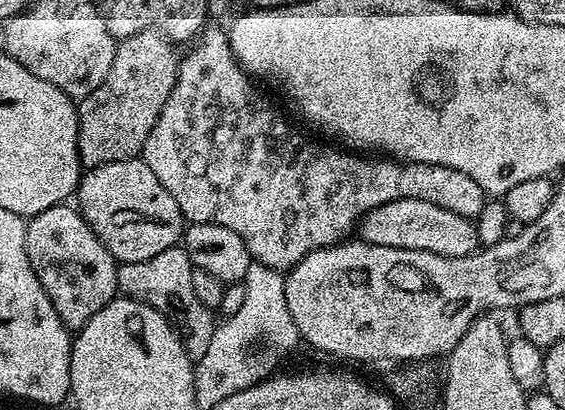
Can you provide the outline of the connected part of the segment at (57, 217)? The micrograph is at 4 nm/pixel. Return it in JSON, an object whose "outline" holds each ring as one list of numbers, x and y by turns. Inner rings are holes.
{"outline":[[75,205,46,208,46,212,38,212,27,219,26,252,38,280,48,291,58,316,69,331,79,331,103,306,117,297,118,263]]}

